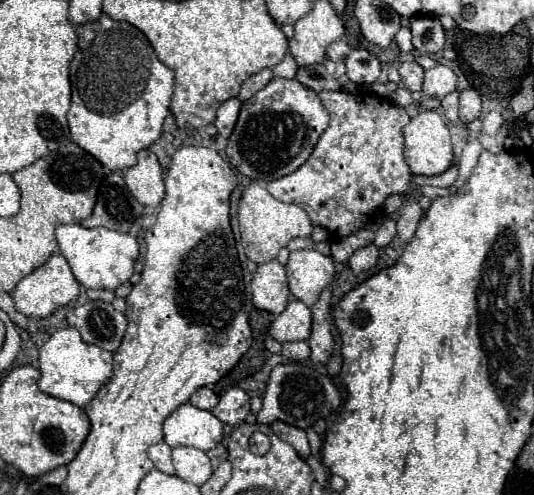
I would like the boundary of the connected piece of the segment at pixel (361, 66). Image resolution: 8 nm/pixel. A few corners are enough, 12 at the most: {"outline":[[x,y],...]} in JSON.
{"outline":[[352,49],[346,77],[354,83],[374,83],[380,59],[366,49]]}

